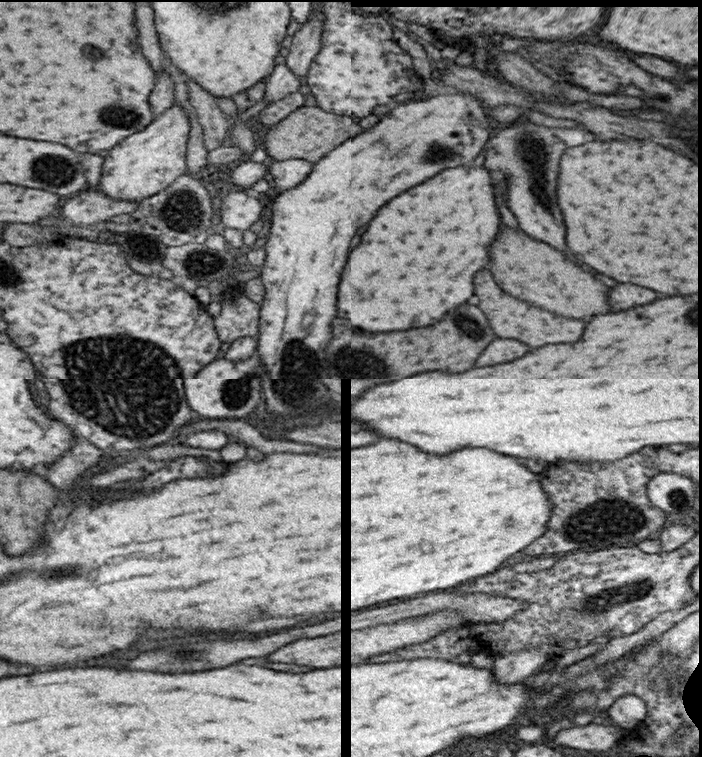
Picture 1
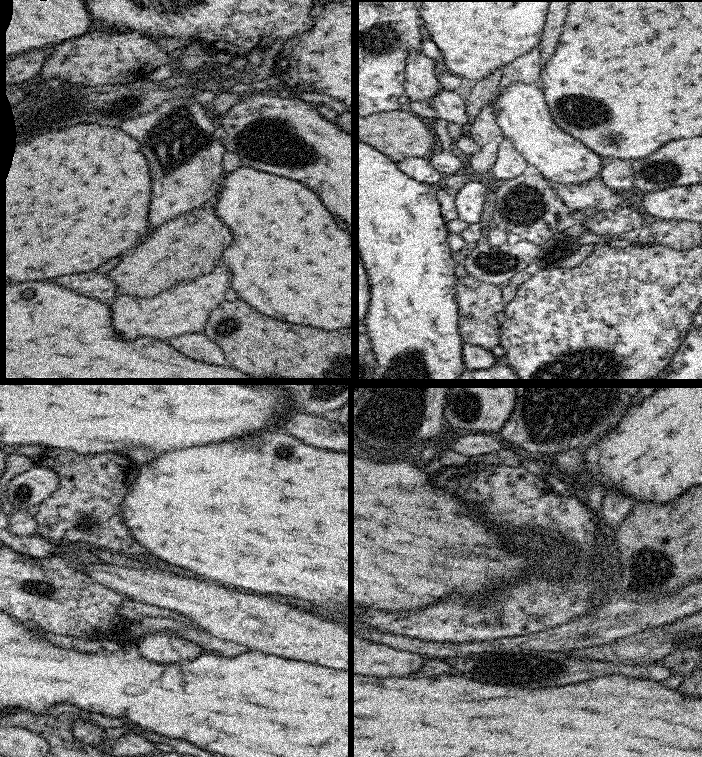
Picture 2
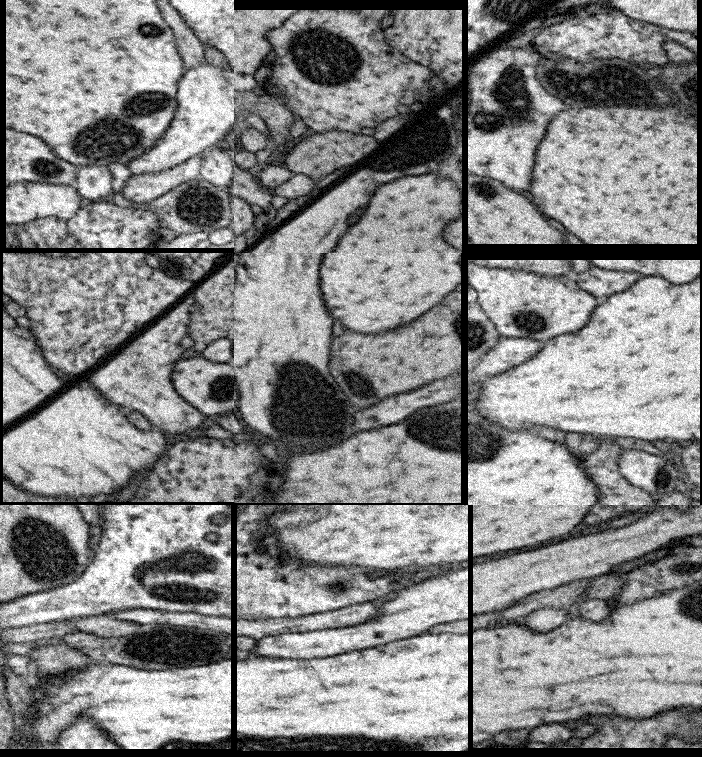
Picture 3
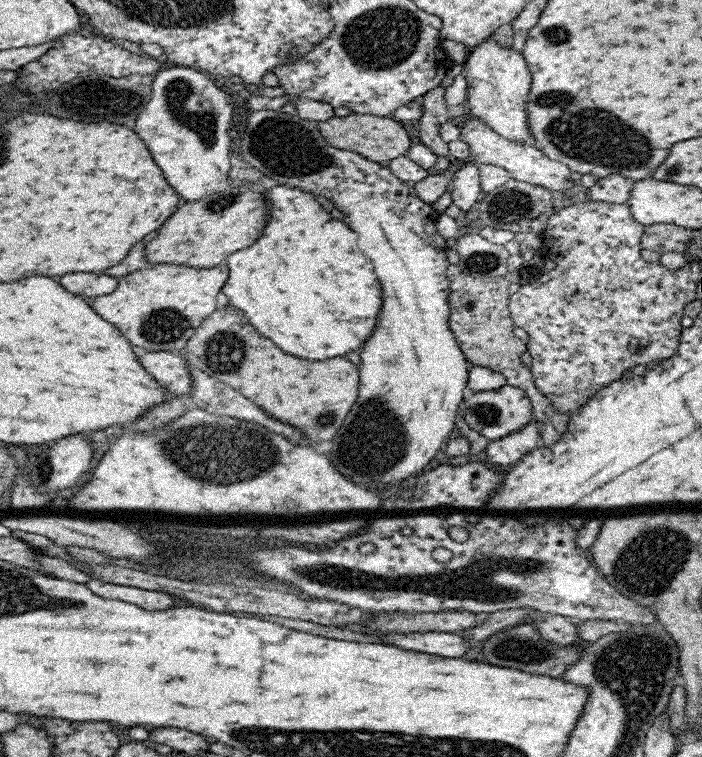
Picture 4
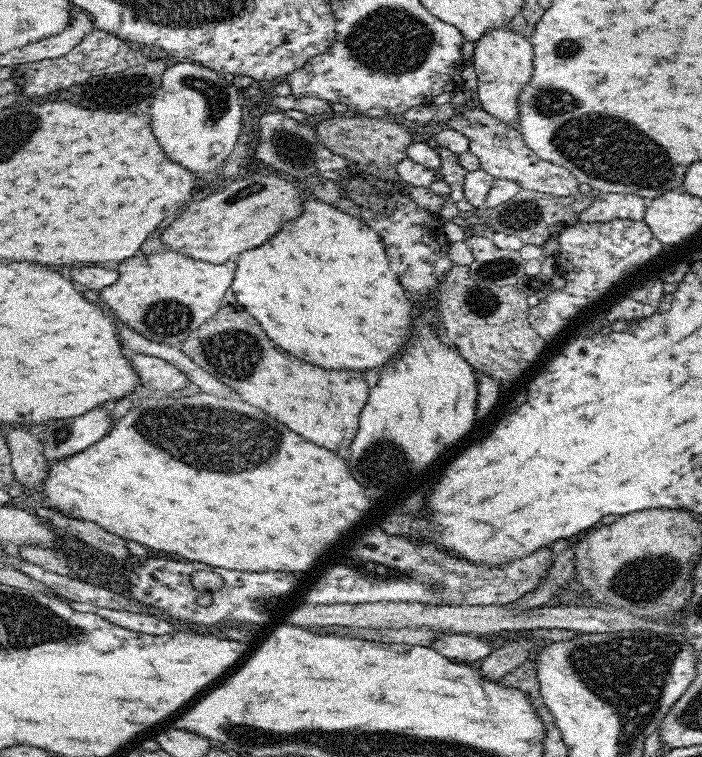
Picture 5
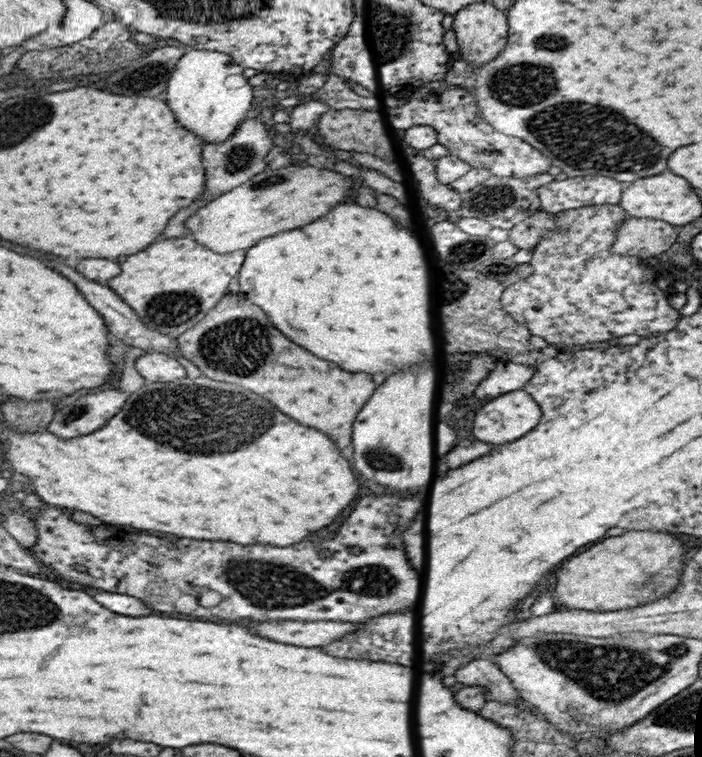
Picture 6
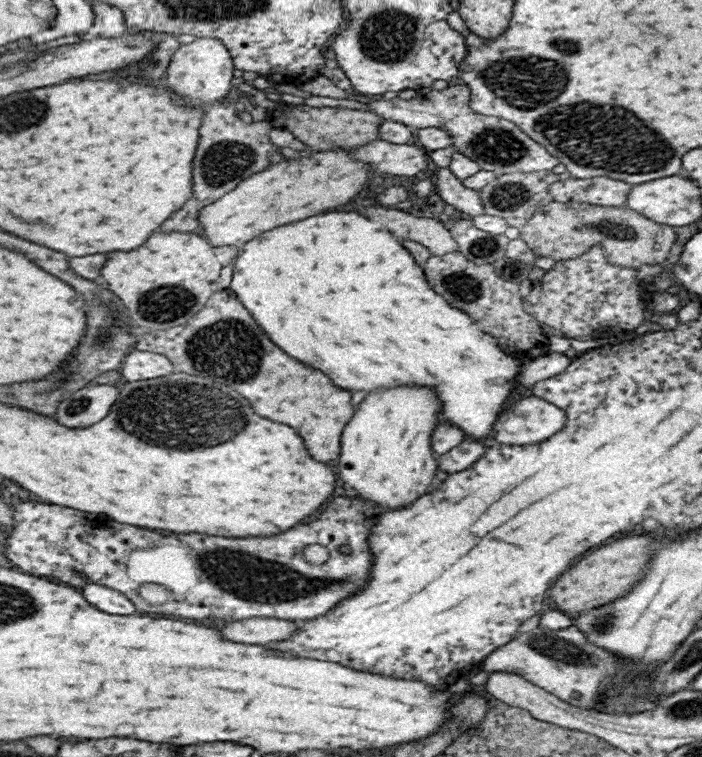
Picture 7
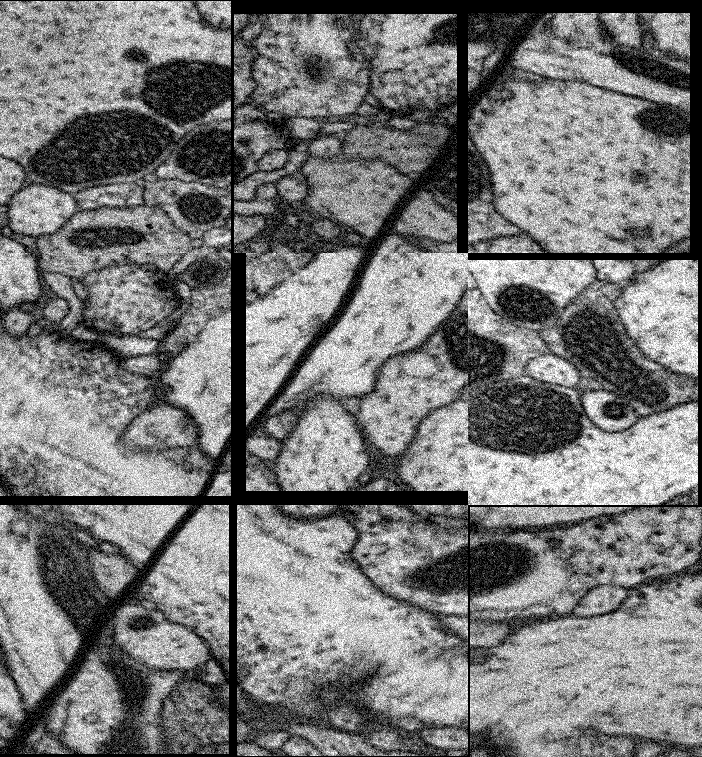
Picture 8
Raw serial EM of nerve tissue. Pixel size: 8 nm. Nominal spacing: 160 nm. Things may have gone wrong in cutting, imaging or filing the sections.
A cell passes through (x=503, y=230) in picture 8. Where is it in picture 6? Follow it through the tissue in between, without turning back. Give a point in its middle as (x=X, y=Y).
(x=230, y=165)

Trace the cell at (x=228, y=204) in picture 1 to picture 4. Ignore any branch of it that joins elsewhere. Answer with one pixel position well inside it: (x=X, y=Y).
(x=467, y=188)

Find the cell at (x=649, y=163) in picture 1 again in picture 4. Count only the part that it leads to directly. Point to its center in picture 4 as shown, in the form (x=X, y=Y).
(x=43, y=196)

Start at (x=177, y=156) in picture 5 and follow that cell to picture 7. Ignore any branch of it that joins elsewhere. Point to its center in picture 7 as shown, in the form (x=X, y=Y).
(x=202, y=72)

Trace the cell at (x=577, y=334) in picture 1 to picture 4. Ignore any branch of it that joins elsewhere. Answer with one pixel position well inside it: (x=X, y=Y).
(x=160, y=309)

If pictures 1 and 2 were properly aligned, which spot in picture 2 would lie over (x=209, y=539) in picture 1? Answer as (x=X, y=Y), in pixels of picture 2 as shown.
(x=484, y=549)

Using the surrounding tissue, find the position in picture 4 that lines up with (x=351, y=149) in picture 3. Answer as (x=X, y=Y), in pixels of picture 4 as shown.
(x=353, y=131)

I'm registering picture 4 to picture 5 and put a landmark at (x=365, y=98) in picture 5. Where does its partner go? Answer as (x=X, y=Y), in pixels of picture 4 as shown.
(x=359, y=95)

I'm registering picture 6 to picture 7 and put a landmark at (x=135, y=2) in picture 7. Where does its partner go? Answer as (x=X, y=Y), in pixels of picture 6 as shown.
(x=145, y=1)

